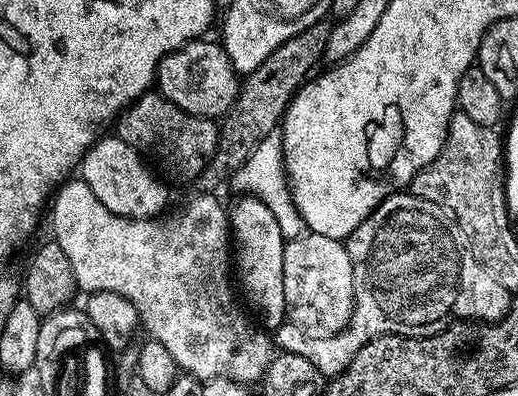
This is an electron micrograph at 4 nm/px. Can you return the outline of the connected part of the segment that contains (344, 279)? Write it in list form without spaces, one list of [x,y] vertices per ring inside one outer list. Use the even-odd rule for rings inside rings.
[[[304,231],[302,236],[292,236],[284,243],[283,253],[285,306],[290,323],[323,334],[342,332],[355,309],[355,262],[349,258],[346,243]]]

